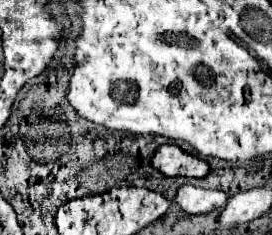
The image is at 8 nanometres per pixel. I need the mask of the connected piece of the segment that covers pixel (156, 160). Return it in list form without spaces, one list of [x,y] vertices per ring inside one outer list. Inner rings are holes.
[[[161,145],[153,155],[153,167],[167,177],[207,177],[209,163],[185,153],[177,145]]]

